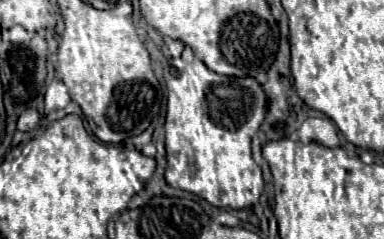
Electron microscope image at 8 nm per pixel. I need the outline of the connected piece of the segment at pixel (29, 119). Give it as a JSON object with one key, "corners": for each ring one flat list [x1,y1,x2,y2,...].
{"corners":[[33,108,33,110,25,110,25,114,19,116,17,128,21,132,31,132,33,128,37,128,37,124,39,124,39,112]]}

